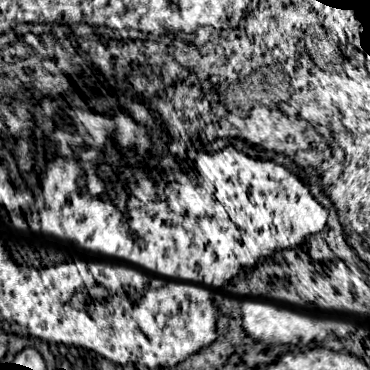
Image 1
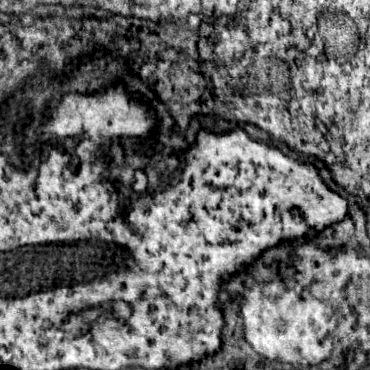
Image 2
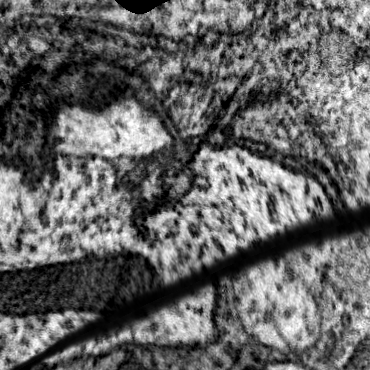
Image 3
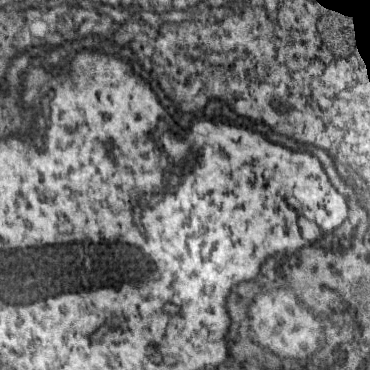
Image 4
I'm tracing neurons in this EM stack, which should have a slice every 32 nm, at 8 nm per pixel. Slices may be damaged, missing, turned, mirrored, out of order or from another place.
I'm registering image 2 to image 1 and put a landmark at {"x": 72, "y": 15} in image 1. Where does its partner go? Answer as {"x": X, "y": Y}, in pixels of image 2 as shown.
{"x": 86, "y": 3}

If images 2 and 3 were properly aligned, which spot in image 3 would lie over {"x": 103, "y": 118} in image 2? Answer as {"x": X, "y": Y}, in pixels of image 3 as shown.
{"x": 116, "y": 138}

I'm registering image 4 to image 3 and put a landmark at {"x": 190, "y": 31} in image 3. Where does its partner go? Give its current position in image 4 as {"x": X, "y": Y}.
{"x": 177, "y": 9}

